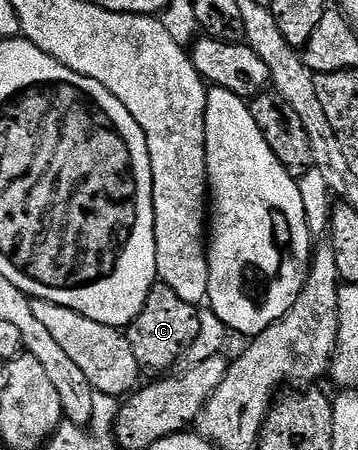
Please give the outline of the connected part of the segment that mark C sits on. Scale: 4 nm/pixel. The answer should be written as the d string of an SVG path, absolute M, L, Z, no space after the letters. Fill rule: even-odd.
M157 283L153 285L136 320L127 326L126 336L141 370L153 369L160 373L163 369L170 368L183 353L187 354L200 340L200 309L186 303L186 299L170 291L168 285Z

